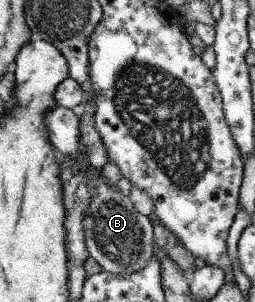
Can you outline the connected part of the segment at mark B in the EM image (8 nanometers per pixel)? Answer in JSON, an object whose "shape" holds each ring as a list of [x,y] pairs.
{"shape":[[[103,175],[95,181],[97,193],[89,203],[89,211],[85,213],[85,244],[89,256],[101,266],[101,269],[113,275],[127,277],[135,271],[147,267],[154,247],[154,220],[142,216],[135,211],[129,197],[125,197],[117,185],[109,185]]]}

